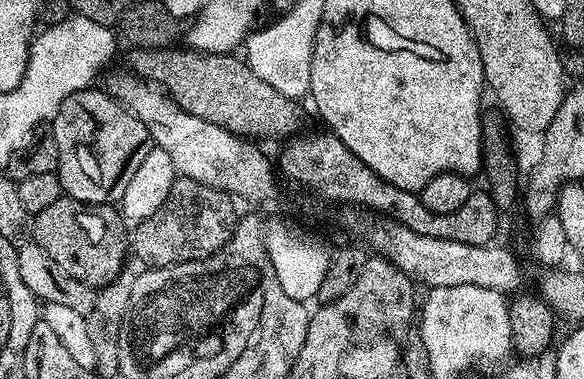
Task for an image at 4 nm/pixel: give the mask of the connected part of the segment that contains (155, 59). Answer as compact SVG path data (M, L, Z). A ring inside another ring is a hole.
M166 47L163 50L140 50L131 49L129 69L139 78L163 89L173 98L182 110L190 115L208 120L210 123L223 127L225 130L252 140L258 138L288 138L295 135L299 130L302 116L295 99L284 96L277 92L270 84L264 82L250 68L243 57L229 54L204 54L201 51L178 50L177 47Z

